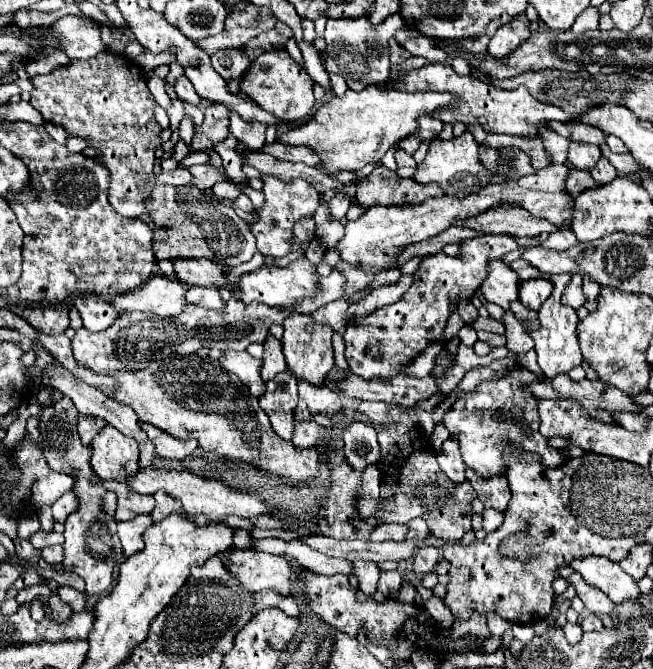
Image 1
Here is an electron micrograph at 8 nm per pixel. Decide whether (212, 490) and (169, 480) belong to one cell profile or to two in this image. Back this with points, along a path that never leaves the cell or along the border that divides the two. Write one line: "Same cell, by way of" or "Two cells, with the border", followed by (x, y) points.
Same cell, by way of (191, 488)

